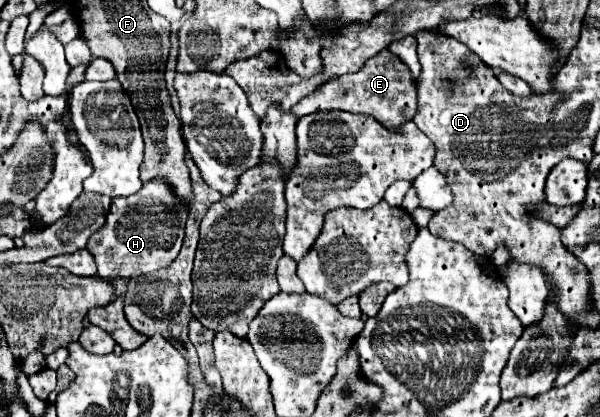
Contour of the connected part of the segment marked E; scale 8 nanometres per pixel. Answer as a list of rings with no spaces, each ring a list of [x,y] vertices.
[[[382,50],[374,58],[370,58],[356,74],[344,74],[340,78],[328,80],[318,90],[302,98],[296,106],[292,106],[292,114],[296,118],[320,112],[320,110],[346,110],[356,114],[368,114],[380,120],[386,128],[394,130],[402,122],[412,120],[416,114],[416,86],[412,82],[410,70],[396,58],[390,50]]]

